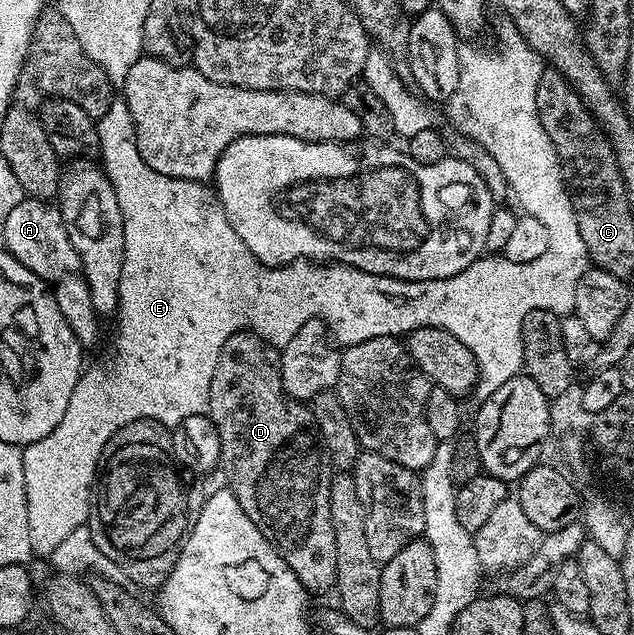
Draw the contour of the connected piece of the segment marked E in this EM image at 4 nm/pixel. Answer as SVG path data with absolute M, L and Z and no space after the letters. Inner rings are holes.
M507 20L501 22L501 26L496 30L497 50L487 50L484 46L466 46L466 44L459 47L460 71L458 72L458 84L457 90L449 93L446 98L446 105L448 104L447 121L458 132L462 132L470 137L471 140L477 141L483 148L486 148L487 152L494 156L494 159L498 160L498 165L502 168L502 172L505 173L508 181L511 197L513 199L516 197L520 201L521 207L519 206L519 209L524 214L534 216L534 220L538 220L538 224L542 224L542 228L546 228L546 236L548 237L546 252L542 252L542 256L538 256L538 260L530 260L526 264L514 264L502 256L481 256L477 258L474 264L470 264L470 268L458 272L452 278L435 278L434 280L420 280L419 282L407 282L401 278L378 276L370 272L362 272L353 266L317 264L307 260L297 260L288 263L286 266L264 266L250 252L250 248L246 248L246 244L242 244L238 232L234 232L234 228L228 223L228 218L224 215L224 211L221 210L219 201L210 197L209 187L205 183L191 182L185 178L175 178L174 176L166 176L162 172L154 172L154 168L150 168L150 164L146 164L146 160L142 160L142 156L136 147L134 116L130 116L130 108L122 96L113 97L110 108L103 116L96 119L96 131L98 132L98 144L100 145L98 158L102 163L104 174L114 188L114 196L118 196L118 208L122 208L122 224L124 225L124 259L122 260L122 276L118 284L118 300L120 302L116 305L116 313L114 315L114 321L116 321L116 347L112 350L112 367L105 374L100 370L91 370L91 368L85 369L81 373L78 384L74 384L74 392L70 392L70 404L66 404L66 412L62 415L62 420L58 420L58 428L54 428L54 432L50 432L50 436L42 436L42 440L23 447L22 472L26 472L26 520L30 520L30 548L33 555L40 556L40 554L43 554L43 556L49 556L54 552L58 544L61 544L62 540L70 535L70 532L74 532L76 528L85 525L89 521L90 515L94 510L94 487L98 477L100 453L104 451L105 444L111 440L112 435L116 431L121 430L127 422L133 422L139 418L152 418L156 422L161 422L163 426L171 428L177 426L182 420L186 420L186 416L198 416L207 411L212 369L218 360L220 349L226 344L226 340L230 340L230 336L234 336L239 330L251 330L253 334L264 338L271 346L282 348L292 339L294 332L298 332L298 328L302 328L302 324L306 324L306 320L320 318L327 324L337 347L355 346L359 348L362 340L370 340L375 343L378 336L404 336L420 326L442 328L446 332L450 332L450 336L458 336L458 340L462 340L462 344L466 344L466 348L470 348L470 352L474 354L474 360L480 369L474 394L480 400L494 396L494 392L498 392L498 388L502 388L502 384L506 384L506 380L510 380L515 374L523 371L522 328L524 327L526 316L532 310L549 310L561 316L573 313L575 308L575 290L578 288L580 278L583 277L586 271L586 251L584 249L584 241L580 235L578 210L572 207L572 202L568 199L570 191L564 185L564 177L560 171L560 161L554 152L554 144L550 144L550 136L546 136L546 128L542 128L542 120L538 120L536 93L538 92L538 80L542 80L542 72L546 68L546 63L538 52L534 52L528 47L526 40L518 32L516 26L513 26Z

